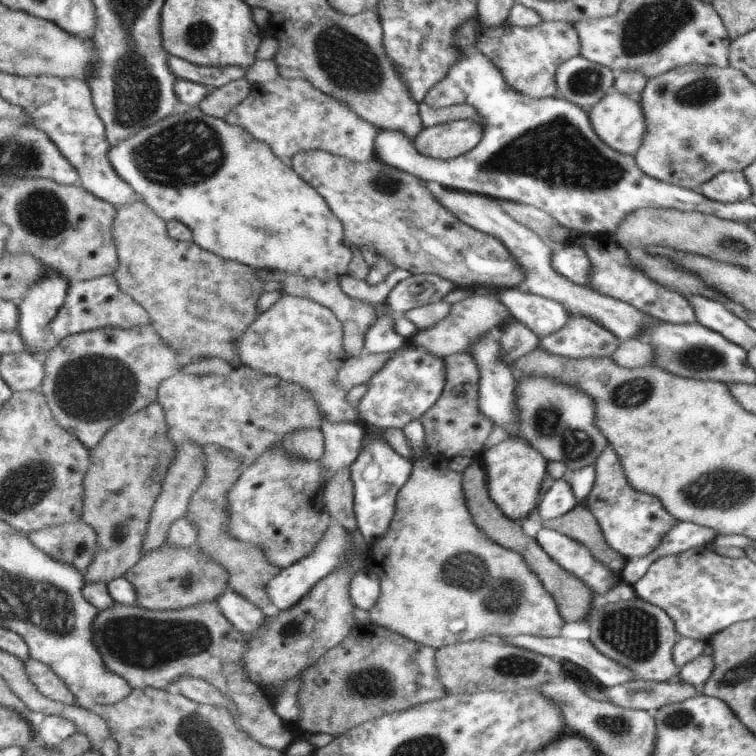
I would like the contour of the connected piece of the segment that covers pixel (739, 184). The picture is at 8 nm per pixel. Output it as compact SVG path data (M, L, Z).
M724 171L697 190L719 203L748 201L753 193L743 171Z

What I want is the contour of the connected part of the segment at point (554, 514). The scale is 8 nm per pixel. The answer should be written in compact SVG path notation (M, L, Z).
M563 476L550 484L537 507L543 520L550 520L569 513L577 504L570 483Z

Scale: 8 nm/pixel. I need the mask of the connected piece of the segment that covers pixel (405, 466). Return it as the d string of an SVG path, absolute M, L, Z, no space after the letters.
M363 425L365 432L368 434L366 434L358 458L349 466L349 469L350 478L355 488L353 509L357 528L362 533L366 544L371 545L378 534L382 534L382 532L388 530L390 520L394 516L394 504L396 496L399 494L398 490L402 490L403 484L412 472L413 464L412 459L400 456L386 441L376 441L369 447L364 448L370 432L375 427Z

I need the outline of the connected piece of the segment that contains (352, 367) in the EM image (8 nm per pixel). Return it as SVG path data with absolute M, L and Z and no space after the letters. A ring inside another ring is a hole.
M409 343L404 344L398 351L387 353L370 353L364 356L350 357L340 369L339 381L343 389L349 390L362 383L367 383L374 374L381 371L392 359L394 359L400 350L411 349Z

